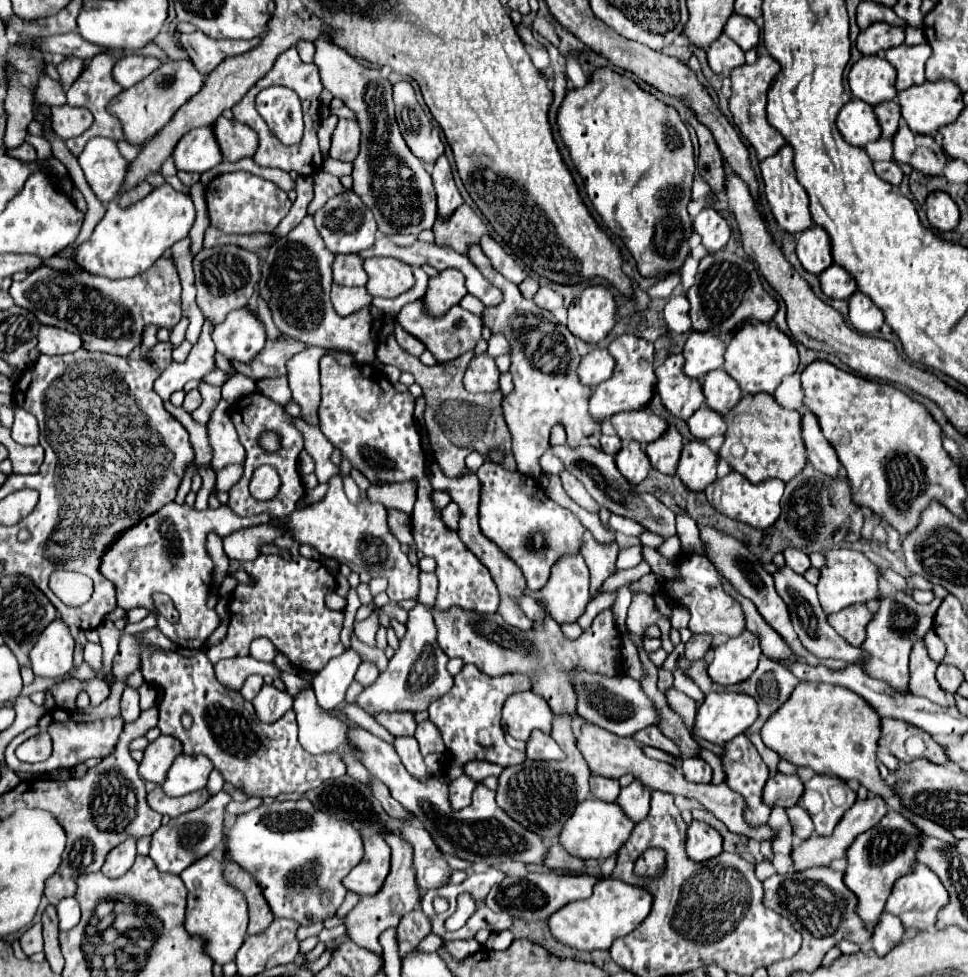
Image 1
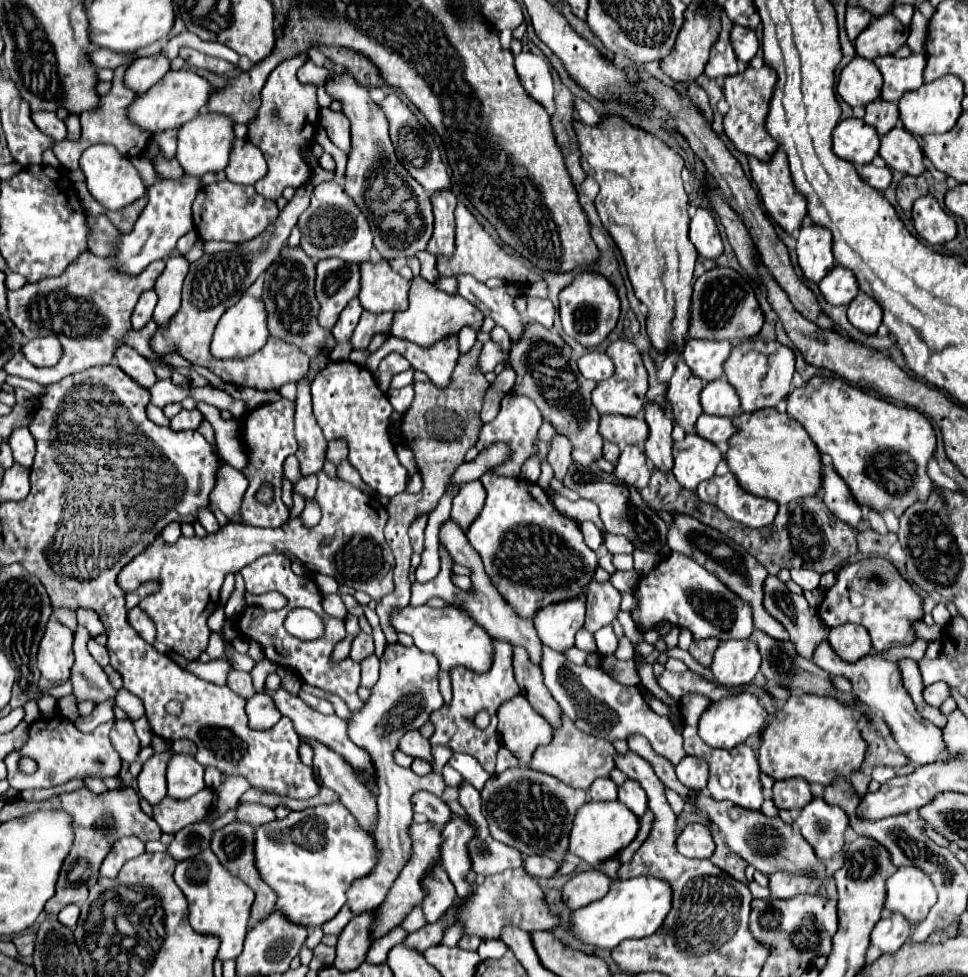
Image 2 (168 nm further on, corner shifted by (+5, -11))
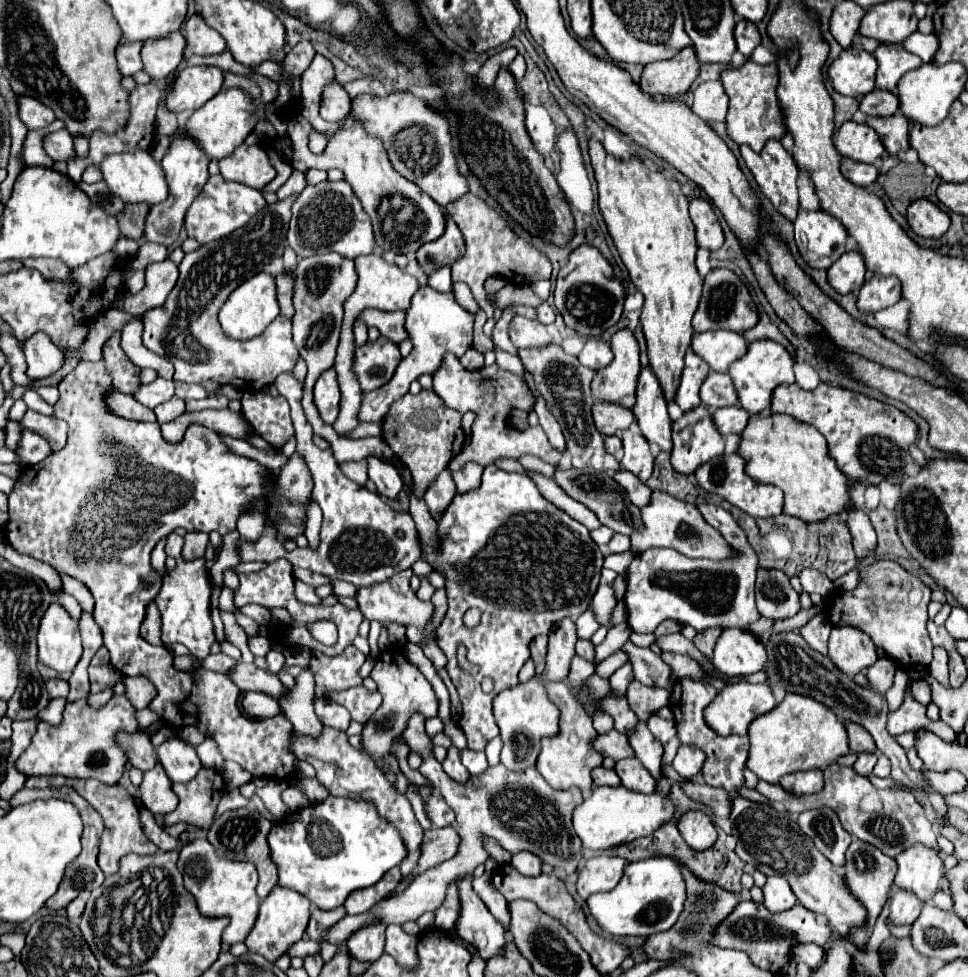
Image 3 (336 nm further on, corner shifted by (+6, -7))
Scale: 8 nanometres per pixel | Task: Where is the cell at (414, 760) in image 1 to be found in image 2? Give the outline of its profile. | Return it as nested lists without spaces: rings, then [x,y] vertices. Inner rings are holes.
[[[426,790],[414,792],[412,808],[414,808],[414,812],[424,814],[430,822],[438,822],[438,824],[446,824],[446,820],[450,820],[450,816],[452,816],[448,804],[442,802],[442,798],[438,798]]]

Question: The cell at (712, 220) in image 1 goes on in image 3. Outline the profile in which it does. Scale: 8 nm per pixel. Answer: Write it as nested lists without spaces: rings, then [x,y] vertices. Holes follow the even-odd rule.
[[[695,198],[691,202],[689,212],[691,212],[691,220],[697,230],[699,248],[705,248],[705,250],[721,248],[723,246],[723,228],[713,212],[713,206],[703,198]]]

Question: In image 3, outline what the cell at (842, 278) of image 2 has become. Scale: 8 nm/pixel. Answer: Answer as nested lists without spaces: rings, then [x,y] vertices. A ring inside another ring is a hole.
[[[845,252],[829,270],[829,284],[839,292],[839,294],[849,294],[849,292],[859,292],[861,284],[865,282],[865,262],[861,252]]]

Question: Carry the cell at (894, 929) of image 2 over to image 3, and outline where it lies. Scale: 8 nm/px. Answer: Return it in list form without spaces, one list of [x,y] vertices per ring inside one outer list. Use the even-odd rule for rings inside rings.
[[[895,890],[889,898],[889,920],[893,924],[913,924],[917,920],[923,902],[909,890]]]

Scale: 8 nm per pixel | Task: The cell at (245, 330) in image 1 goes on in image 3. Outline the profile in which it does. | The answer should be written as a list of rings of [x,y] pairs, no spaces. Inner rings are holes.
[[[259,272],[245,280],[239,288],[235,288],[235,292],[229,296],[229,300],[223,304],[219,312],[219,324],[223,332],[227,336],[233,336],[235,340],[251,340],[253,336],[259,336],[281,312],[275,288],[275,276],[269,272]]]

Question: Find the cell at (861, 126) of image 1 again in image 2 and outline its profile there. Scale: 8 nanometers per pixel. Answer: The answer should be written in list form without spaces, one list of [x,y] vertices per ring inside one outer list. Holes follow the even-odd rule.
[[[848,118],[834,128],[834,154],[856,166],[868,164],[880,148],[880,136],[864,120]]]

